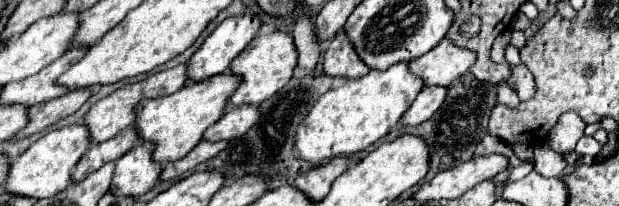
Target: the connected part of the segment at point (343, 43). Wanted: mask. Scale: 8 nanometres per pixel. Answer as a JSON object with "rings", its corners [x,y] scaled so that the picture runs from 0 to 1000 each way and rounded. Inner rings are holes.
{"rings":[[[548,150],[535,199],[522,277],[522,335],[528,364],[561,364],[564,383],[590,364],[596,335],[580,296],[580,267],[574,257],[567,189],[557,150]]]}

